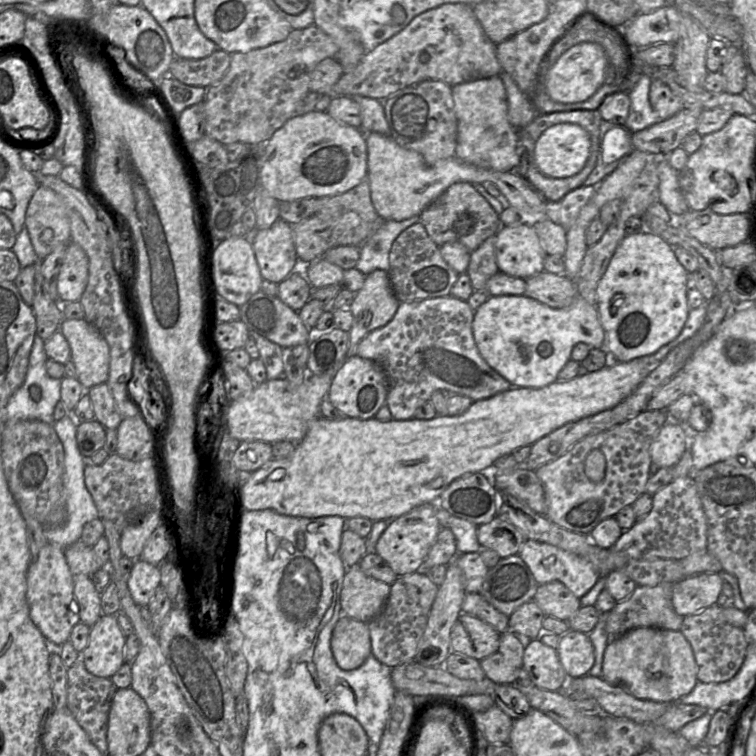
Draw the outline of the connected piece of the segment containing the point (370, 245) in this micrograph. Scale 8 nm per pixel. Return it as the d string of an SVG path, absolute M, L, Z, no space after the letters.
M419 216L402 221L386 220L377 232L360 246L360 257L355 266L364 275L374 270L389 270L389 253L395 239L406 228L420 220Z

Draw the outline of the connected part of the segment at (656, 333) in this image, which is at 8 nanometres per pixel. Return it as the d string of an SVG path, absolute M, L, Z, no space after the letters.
M642 230L621 240L596 292L596 307L605 331L604 349L611 361L628 362L654 354L678 337L690 311L687 274L673 247L660 236Z

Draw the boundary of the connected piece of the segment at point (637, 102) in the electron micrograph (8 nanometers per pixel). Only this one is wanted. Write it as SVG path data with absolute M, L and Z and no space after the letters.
M642 74L640 80L628 94L630 97L630 109L624 126L631 133L643 130L661 120L658 113L652 108L649 101L649 89L652 78L648 74Z

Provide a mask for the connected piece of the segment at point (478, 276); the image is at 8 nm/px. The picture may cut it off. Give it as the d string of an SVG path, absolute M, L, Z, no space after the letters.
M491 236L470 253L466 274L475 291L486 291L487 281L497 272L499 269L495 261L495 236Z

